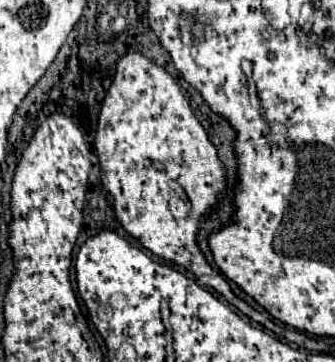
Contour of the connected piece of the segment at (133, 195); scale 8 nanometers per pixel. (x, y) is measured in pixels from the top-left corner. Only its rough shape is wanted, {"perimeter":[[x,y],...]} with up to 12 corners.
{"perimeter":[[117,62],[95,150],[117,222],[229,304],[195,244],[225,168],[173,76]]}

